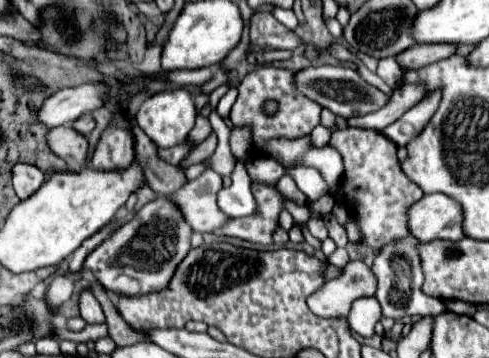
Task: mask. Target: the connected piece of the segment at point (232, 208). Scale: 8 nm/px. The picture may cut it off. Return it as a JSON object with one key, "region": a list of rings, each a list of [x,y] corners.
{"region":[[[237,162],[235,168],[237,170],[231,174],[233,184],[229,188],[219,190],[217,204],[227,216],[241,218],[241,216],[255,214],[255,198],[251,194],[251,180],[249,180],[247,172],[243,170],[245,166],[241,162]]]}

